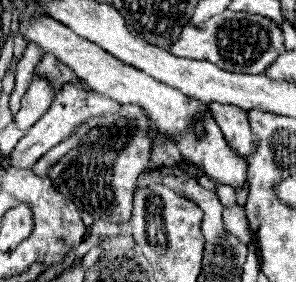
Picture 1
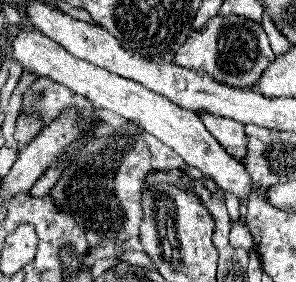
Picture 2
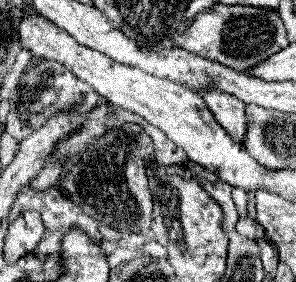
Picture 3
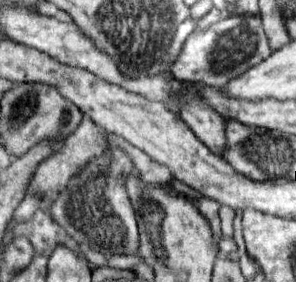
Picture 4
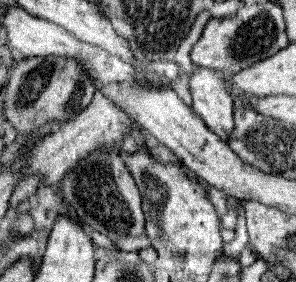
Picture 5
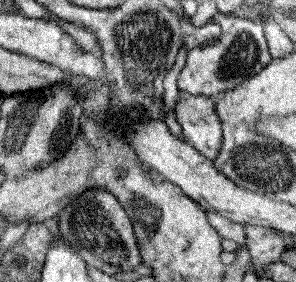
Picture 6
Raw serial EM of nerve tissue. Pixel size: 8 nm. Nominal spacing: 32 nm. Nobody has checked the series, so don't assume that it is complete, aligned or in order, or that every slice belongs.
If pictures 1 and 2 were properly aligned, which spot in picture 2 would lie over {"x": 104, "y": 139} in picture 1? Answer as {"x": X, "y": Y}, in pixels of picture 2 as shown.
{"x": 105, "y": 151}

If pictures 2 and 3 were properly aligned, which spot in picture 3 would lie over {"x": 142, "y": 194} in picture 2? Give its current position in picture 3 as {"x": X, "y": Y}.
{"x": 150, "y": 188}

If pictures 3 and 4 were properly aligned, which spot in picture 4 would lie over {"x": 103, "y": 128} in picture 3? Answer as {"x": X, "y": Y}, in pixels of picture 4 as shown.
{"x": 85, "y": 150}

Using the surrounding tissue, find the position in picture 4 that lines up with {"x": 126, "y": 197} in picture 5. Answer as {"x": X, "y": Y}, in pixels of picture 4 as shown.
{"x": 121, "y": 215}

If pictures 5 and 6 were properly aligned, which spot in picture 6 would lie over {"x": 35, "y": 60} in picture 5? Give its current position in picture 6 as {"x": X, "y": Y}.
{"x": 21, "y": 98}

